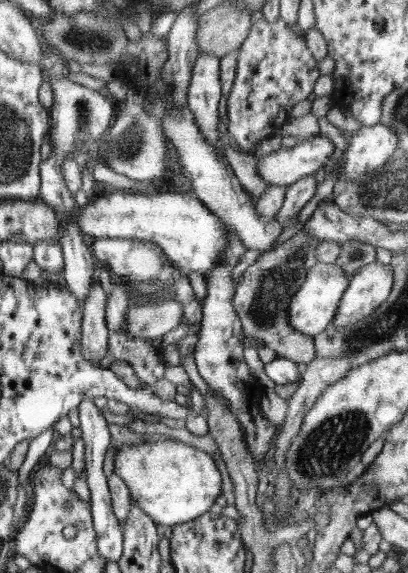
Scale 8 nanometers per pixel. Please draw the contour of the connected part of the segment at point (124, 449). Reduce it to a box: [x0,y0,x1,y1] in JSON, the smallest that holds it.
[113,441,221,525]

